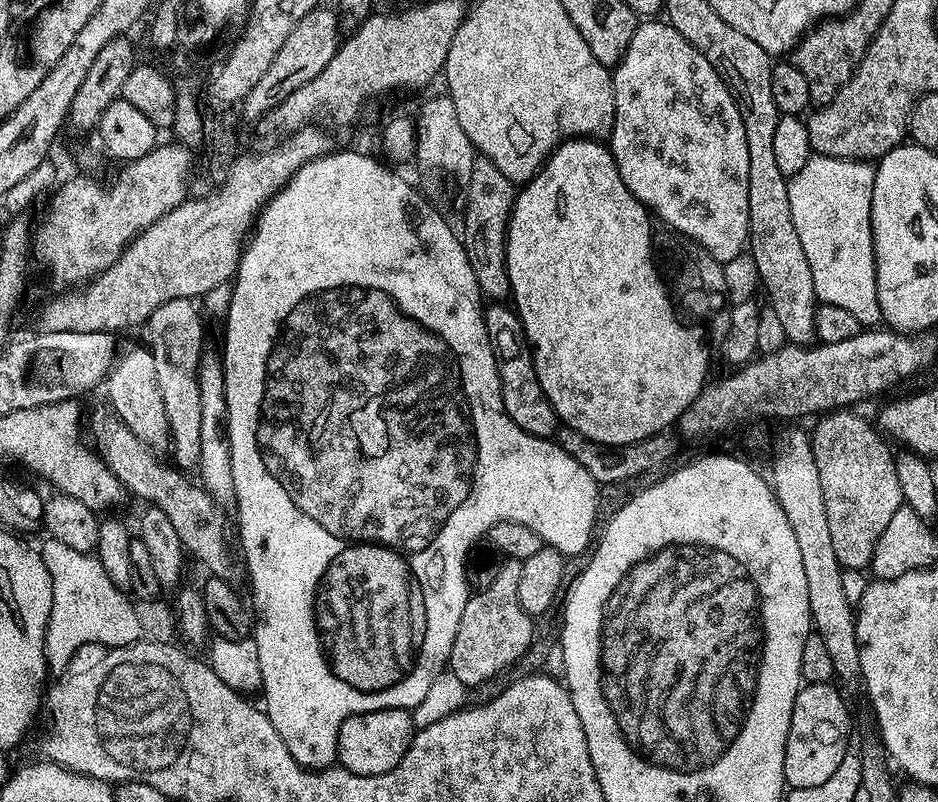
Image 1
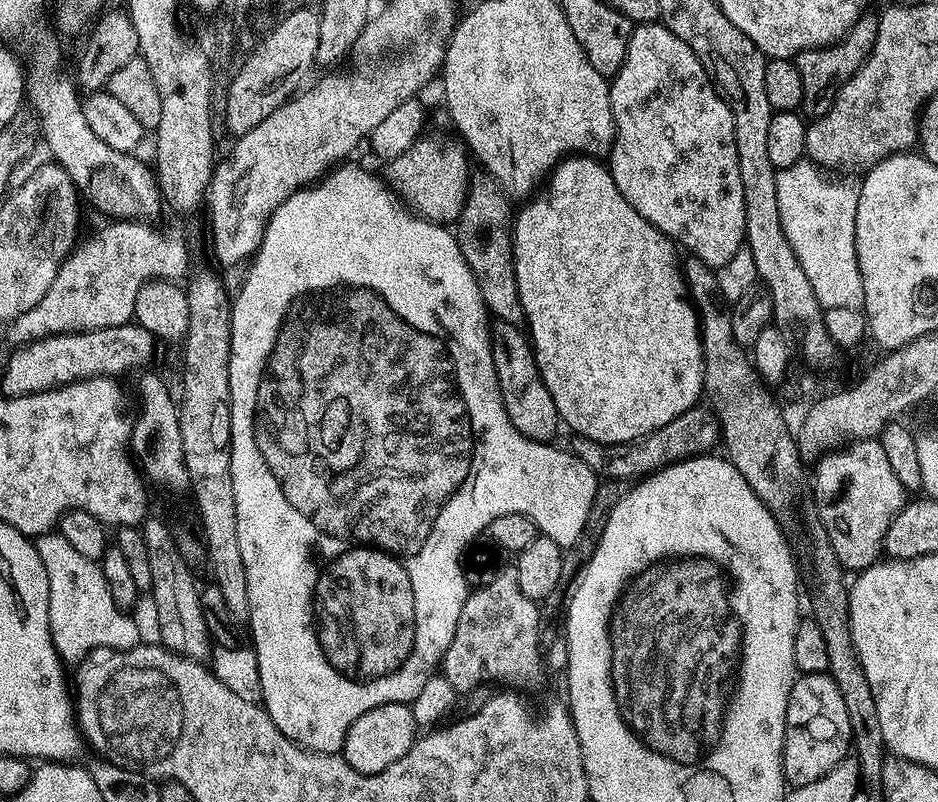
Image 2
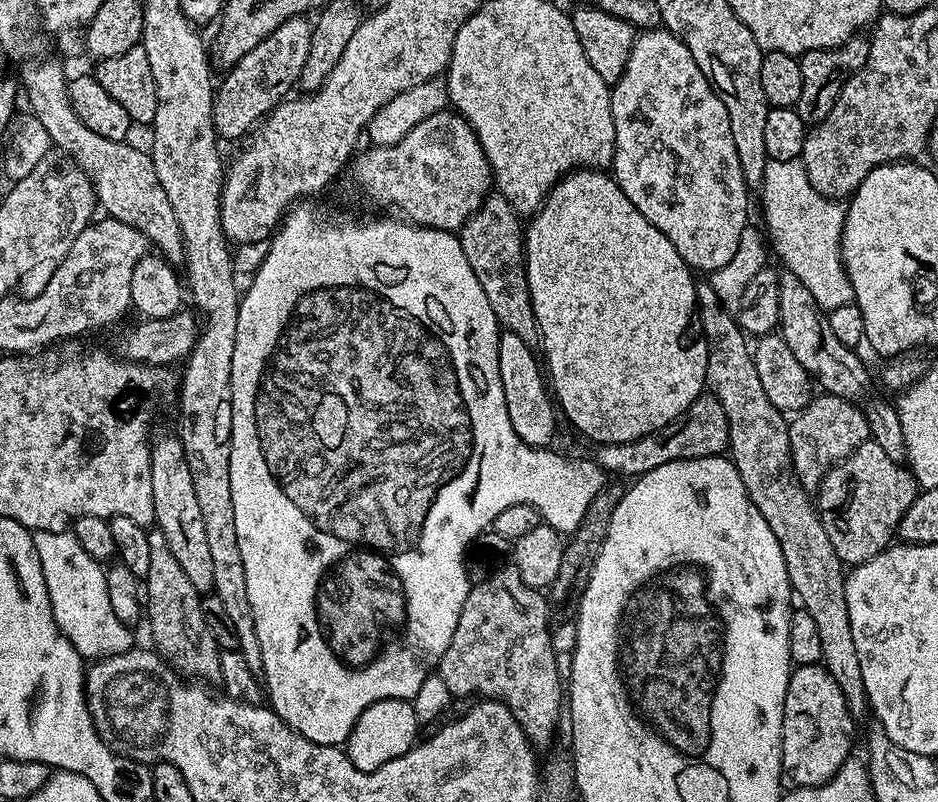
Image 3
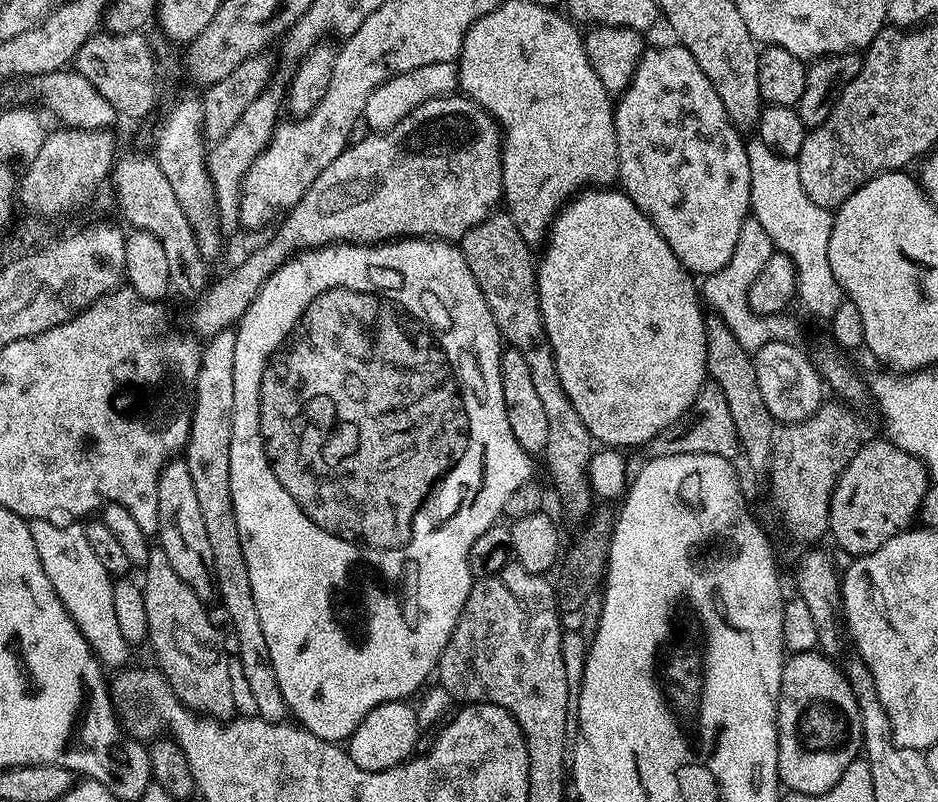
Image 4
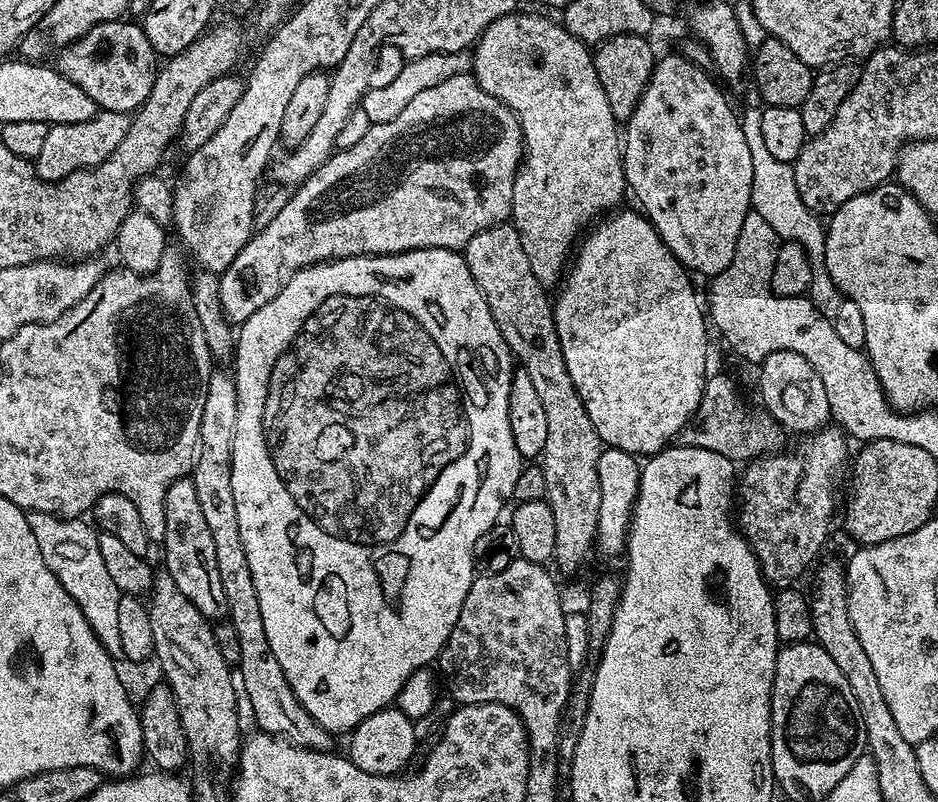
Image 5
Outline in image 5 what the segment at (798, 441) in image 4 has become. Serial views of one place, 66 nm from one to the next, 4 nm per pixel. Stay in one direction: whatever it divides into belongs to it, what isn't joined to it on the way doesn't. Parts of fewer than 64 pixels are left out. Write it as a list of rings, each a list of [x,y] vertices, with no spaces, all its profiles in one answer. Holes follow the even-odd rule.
[[[825,426],[811,435],[805,435],[800,442],[793,452],[781,450],[751,461],[745,467],[748,469],[745,472],[743,469],[738,476],[738,527],[754,550],[760,573],[769,585],[777,589],[795,585],[796,579],[808,567],[813,567],[812,559],[823,550],[828,531],[832,528],[832,511],[836,508],[832,483],[836,480],[836,471],[843,466],[848,456],[850,445],[849,437],[840,426]]]

